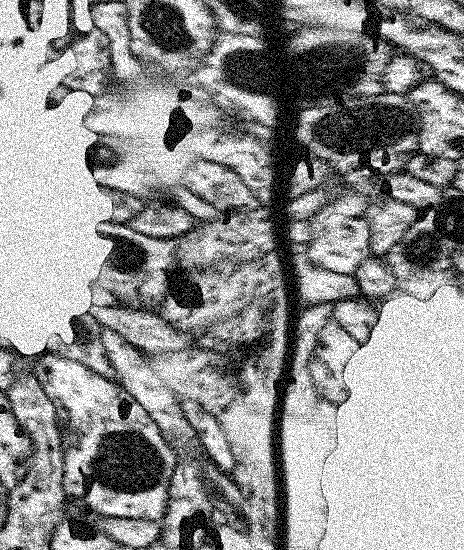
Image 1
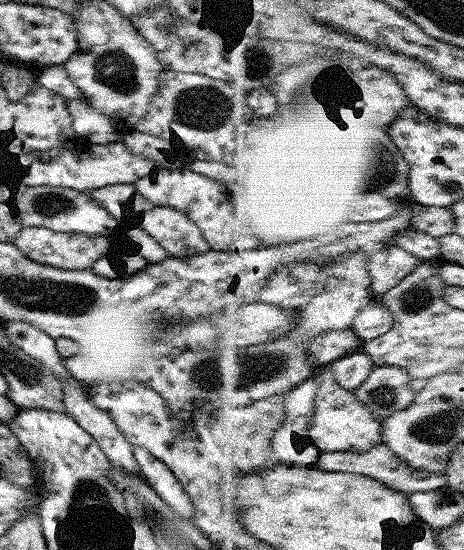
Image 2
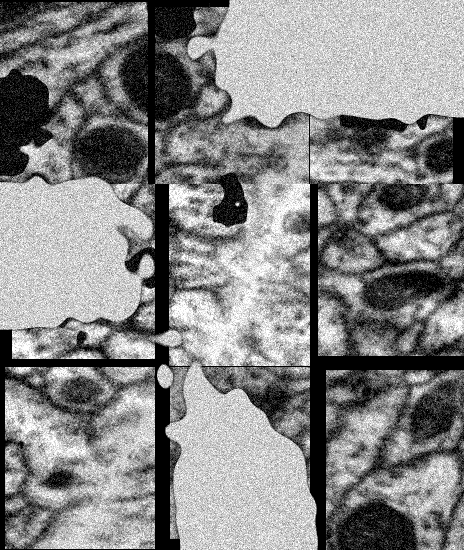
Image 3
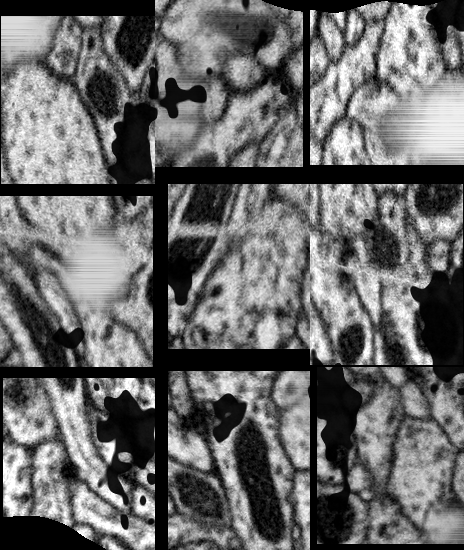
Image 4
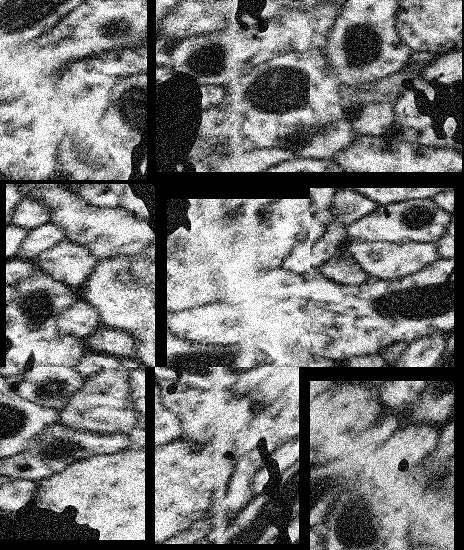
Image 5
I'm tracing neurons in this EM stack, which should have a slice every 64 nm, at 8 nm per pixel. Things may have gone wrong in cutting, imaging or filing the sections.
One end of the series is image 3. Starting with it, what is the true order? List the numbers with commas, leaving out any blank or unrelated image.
3, 1, 2, 5, 4

